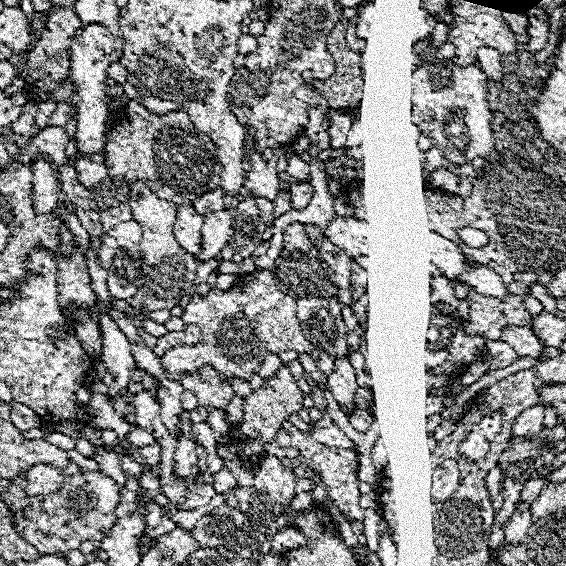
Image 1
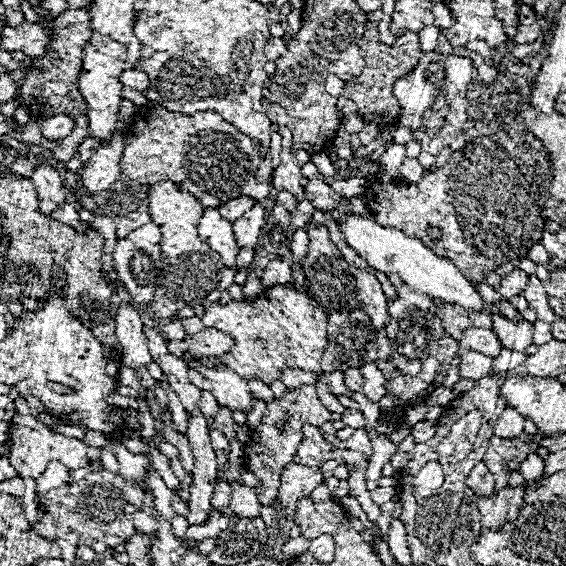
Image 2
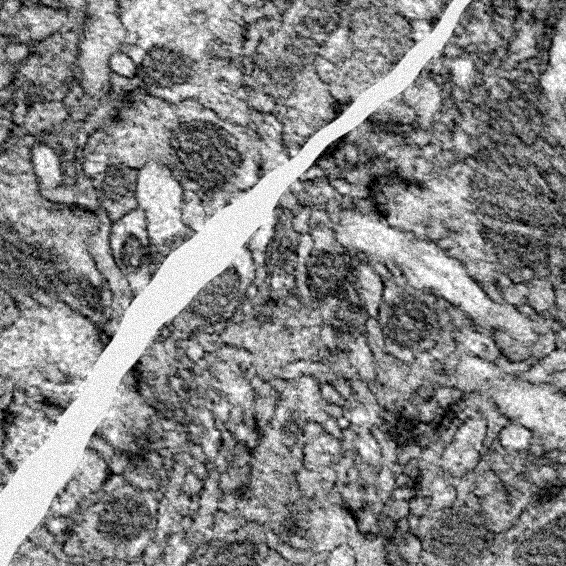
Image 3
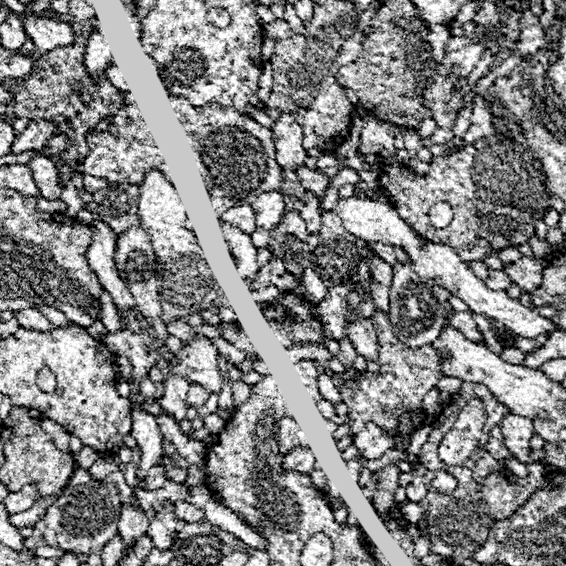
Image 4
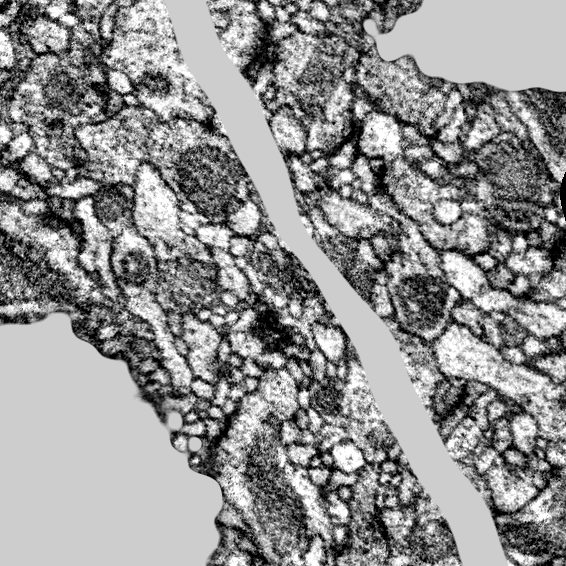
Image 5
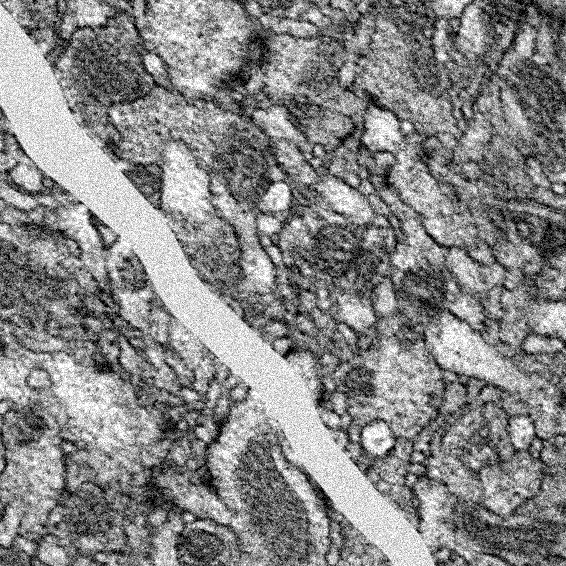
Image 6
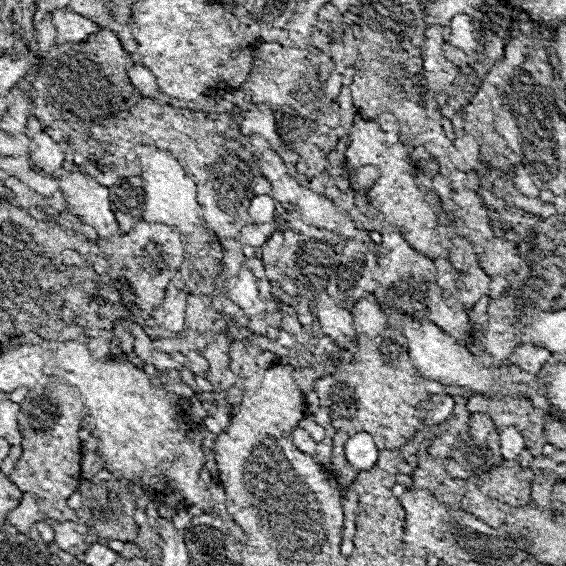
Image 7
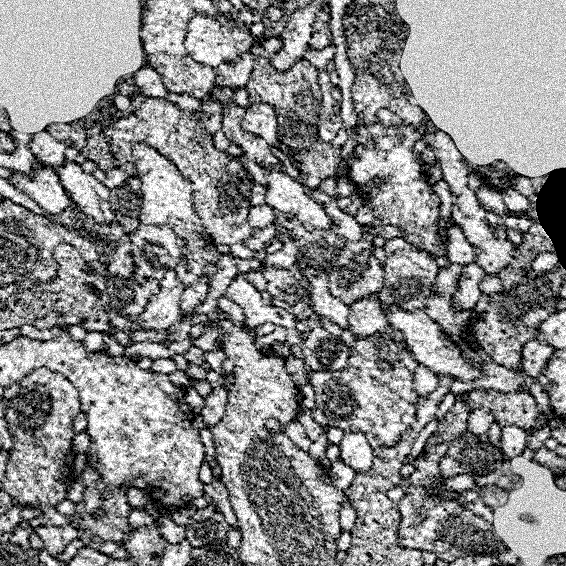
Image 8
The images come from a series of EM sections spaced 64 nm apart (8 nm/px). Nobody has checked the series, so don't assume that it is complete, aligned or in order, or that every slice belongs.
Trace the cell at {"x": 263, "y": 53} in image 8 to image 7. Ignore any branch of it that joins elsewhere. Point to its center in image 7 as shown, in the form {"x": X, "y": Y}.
{"x": 292, "y": 87}

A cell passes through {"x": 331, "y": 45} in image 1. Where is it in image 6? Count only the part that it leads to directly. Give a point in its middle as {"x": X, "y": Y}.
{"x": 401, "y": 71}

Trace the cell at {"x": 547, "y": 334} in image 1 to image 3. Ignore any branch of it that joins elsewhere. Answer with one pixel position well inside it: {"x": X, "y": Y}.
{"x": 516, "y": 353}

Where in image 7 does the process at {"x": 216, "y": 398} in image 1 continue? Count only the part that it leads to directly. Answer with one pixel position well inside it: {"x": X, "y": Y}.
{"x": 200, "y": 314}

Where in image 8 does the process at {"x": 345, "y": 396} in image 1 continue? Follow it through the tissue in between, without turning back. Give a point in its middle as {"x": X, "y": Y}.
{"x": 326, "y": 306}

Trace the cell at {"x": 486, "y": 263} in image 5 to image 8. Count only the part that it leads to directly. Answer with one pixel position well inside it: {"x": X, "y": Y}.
{"x": 459, "y": 250}

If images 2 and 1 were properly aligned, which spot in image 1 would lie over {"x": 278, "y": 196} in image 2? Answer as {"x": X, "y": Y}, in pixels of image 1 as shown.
{"x": 249, "y": 196}

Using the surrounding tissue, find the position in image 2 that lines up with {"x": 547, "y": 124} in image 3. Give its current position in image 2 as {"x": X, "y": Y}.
{"x": 536, "y": 118}

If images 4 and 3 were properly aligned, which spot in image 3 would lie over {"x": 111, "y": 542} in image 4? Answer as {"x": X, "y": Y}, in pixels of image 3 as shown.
{"x": 148, "y": 549}

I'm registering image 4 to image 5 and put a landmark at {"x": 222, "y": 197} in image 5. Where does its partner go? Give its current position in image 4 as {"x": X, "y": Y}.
{"x": 252, "y": 182}

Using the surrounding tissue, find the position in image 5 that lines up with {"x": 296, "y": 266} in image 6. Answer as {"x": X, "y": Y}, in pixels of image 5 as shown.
{"x": 270, "y": 284}

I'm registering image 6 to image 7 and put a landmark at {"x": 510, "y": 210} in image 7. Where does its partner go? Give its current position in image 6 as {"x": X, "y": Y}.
{"x": 522, "y": 201}

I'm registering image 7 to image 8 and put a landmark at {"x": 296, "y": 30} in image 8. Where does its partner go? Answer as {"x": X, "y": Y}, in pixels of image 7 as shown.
{"x": 295, "y": 30}

